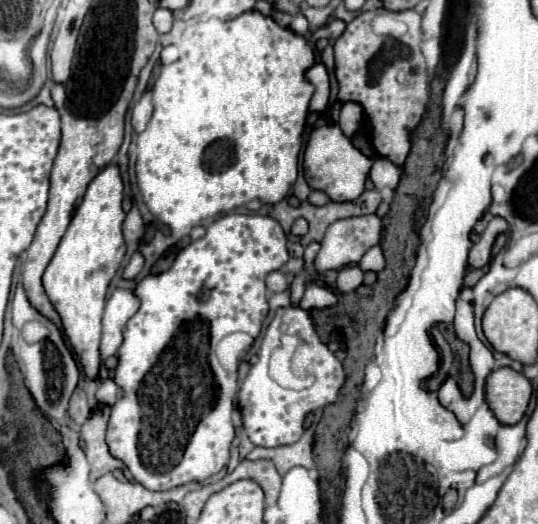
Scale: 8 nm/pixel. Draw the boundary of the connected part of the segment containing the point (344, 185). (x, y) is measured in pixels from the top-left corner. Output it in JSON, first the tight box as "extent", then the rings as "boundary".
{"extent":[303,101,375,203],"boundary":[[[335,101],[315,123],[313,129],[309,133],[307,139],[307,147],[305,147],[305,155],[303,155],[303,173],[305,173],[305,181],[311,189],[317,191],[325,191],[327,197],[335,203],[343,203],[343,201],[355,201],[363,191],[365,191],[365,179],[367,173],[375,161],[375,157],[367,157],[363,155],[353,143],[351,139],[339,129],[337,121],[339,121],[339,109],[341,103]]]}

